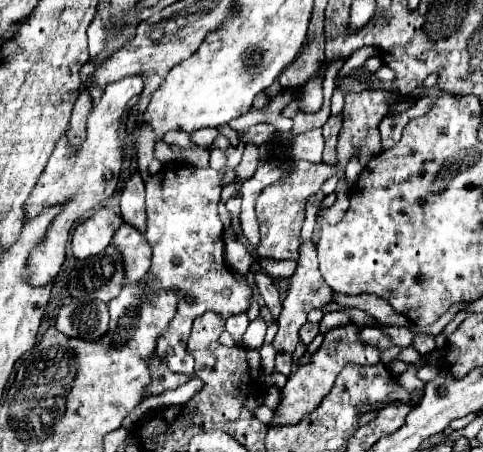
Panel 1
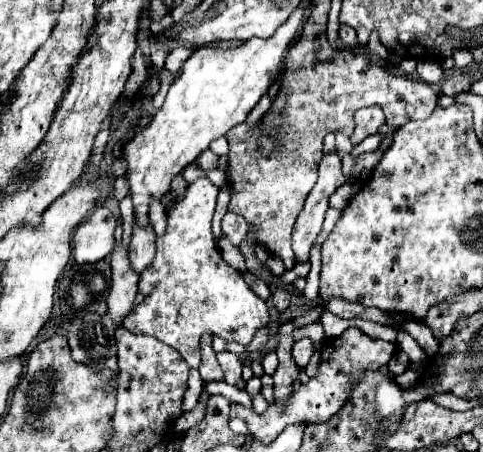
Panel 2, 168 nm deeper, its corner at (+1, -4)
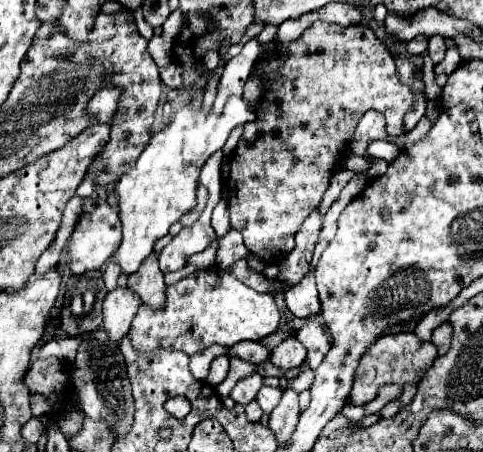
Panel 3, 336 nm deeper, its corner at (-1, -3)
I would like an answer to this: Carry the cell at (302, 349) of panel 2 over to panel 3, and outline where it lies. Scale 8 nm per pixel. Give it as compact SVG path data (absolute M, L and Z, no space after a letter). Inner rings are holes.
M287 338L277 348L273 348L271 362L281 370L289 370L289 368L301 366L305 356L307 356L305 346L297 338Z

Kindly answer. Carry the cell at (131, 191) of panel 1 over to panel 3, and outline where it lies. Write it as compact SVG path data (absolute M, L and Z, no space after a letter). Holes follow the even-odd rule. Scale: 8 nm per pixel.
M151 252L147 256L147 260L143 260L139 270L129 276L127 286L133 288L133 292L141 298L143 304L163 308L165 284L163 284L163 272L157 264L157 254L155 252Z

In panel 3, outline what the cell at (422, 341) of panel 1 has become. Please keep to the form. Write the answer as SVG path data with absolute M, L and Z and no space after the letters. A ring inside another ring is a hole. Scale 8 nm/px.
M441 324L439 328L435 328L433 330L433 344L437 346L437 352L439 354L443 354L443 352L447 352L447 344L449 344L449 340L451 340L451 324Z

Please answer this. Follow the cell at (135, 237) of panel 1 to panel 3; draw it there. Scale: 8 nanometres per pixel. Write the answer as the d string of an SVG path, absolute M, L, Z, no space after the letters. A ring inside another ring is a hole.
M115 288L103 300L103 328L113 342L119 342L131 326L141 300L131 288Z

